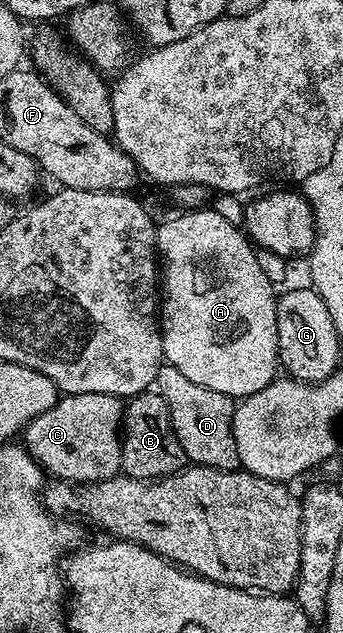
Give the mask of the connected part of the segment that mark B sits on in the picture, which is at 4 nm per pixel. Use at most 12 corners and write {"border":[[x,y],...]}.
{"border":[[162,395],[127,399],[120,444],[129,478],[183,470]]}

